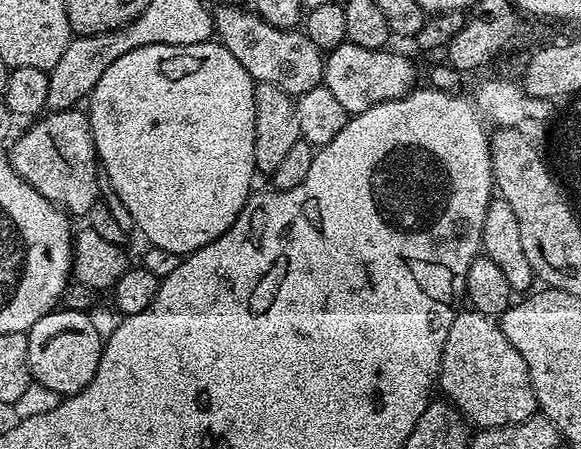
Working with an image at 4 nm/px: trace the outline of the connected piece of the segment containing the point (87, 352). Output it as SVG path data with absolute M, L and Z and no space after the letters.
M63 306L47 312L27 332L30 346L30 374L33 381L46 390L54 390L56 395L67 398L78 394L98 374L98 362L104 353L105 337L100 336L100 328L86 312Z

